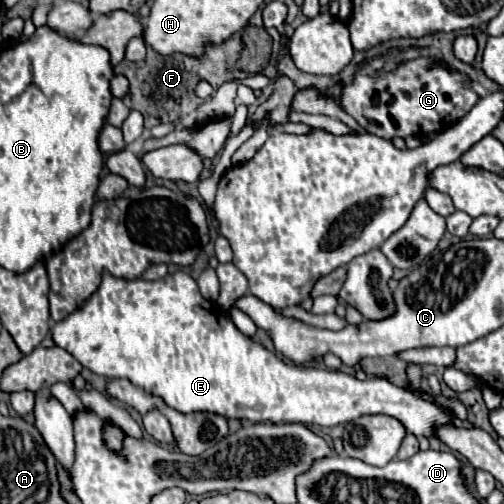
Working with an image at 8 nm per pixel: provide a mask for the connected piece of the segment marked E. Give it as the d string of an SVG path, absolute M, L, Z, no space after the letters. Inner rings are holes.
M184 271L168 273L158 281L126 281L104 275L98 291L90 295L82 307L52 325L52 339L92 373L108 379L130 379L134 385L162 397L166 405L182 413L208 411L226 419L248 419L252 423L316 423L322 427L348 423L366 413L380 413L398 419L406 431L416 437L432 437L432 427L452 421L450 415L436 405L414 397L404 387L396 387L386 379L360 381L342 371L286 365L272 351L242 335L226 311L218 303L206 301L198 291L196 281Z

